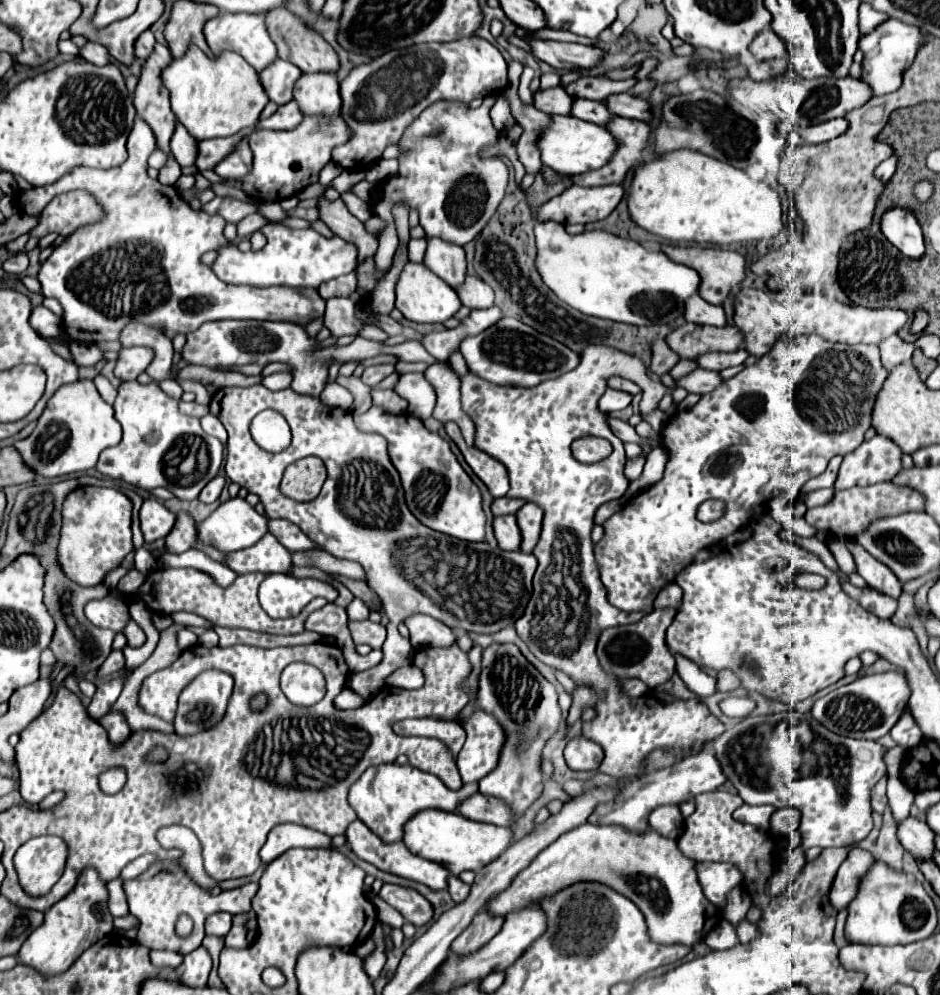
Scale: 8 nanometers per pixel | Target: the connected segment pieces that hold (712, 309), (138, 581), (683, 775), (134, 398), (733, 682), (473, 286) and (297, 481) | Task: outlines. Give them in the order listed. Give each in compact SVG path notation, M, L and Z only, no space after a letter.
M697 293L685 301L683 317L685 317L685 321L693 321L693 323L699 323L699 325L719 325L719 327L723 327L727 323L723 307L703 301Z
M133 568L119 581L117 588L127 595L133 595L134 592L136 594L145 579L143 574Z
M705 747L701 753L689 759L683 759L671 765L669 769L665 767L665 769L647 773L637 781L629 781L629 785L623 785L621 793L617 793L613 801L597 805L587 821L595 825L619 825L631 833L645 833L649 829L649 815L653 809L661 805L681 805L699 793L715 791L723 783L725 783L725 775L721 773L717 759L713 757L713 747Z
M121 383L113 409L115 419L123 429L123 439L121 443L101 451L95 469L111 479L119 479L141 489L165 487L177 499L195 499L219 473L225 447L219 439L201 429L197 417L179 413L177 405L179 401L165 395L157 383Z
M721 671L717 673L717 691L733 691L739 687L737 677L733 677L733 673L729 671Z
M467 277L463 287L457 289L461 303L469 309L487 309L493 305L493 289L477 277Z
M305 457L287 467L281 481L281 491L295 501L311 501L319 495L325 477L327 471L323 461L317 457Z

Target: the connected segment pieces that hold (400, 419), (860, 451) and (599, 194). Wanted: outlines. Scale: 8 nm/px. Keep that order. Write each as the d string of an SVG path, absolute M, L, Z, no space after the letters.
M375 405L367 413L355 417L355 427L365 433L379 433L387 439L387 451L391 463L399 471L407 507L425 527L463 541L485 539L485 513L481 509L481 493L471 477L463 471L443 437L431 433L421 419L409 413L391 415Z
M873 437L843 457L835 489L867 487L891 477L901 469L901 449L887 437Z
M571 185L561 195L543 203L535 211L535 221L555 221L561 225L571 223L593 223L605 219L617 203L623 199L625 191L621 185L601 185L601 187L581 187Z

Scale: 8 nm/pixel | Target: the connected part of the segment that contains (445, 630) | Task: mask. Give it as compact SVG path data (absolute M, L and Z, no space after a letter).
M413 615L407 621L409 633L411 633L411 645L413 647L451 647L457 641L457 635L453 629L443 625L441 621L435 621L427 615Z

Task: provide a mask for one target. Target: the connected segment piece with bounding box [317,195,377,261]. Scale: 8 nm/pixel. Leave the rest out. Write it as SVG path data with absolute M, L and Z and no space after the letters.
M321 195L317 199L317 209L319 209L319 219L339 237L343 237L345 241L353 241L359 249L359 261L375 255L377 251L377 239L373 235L369 235L363 227L363 223L359 219L355 219L345 203L341 199L337 201L327 201L325 195Z

